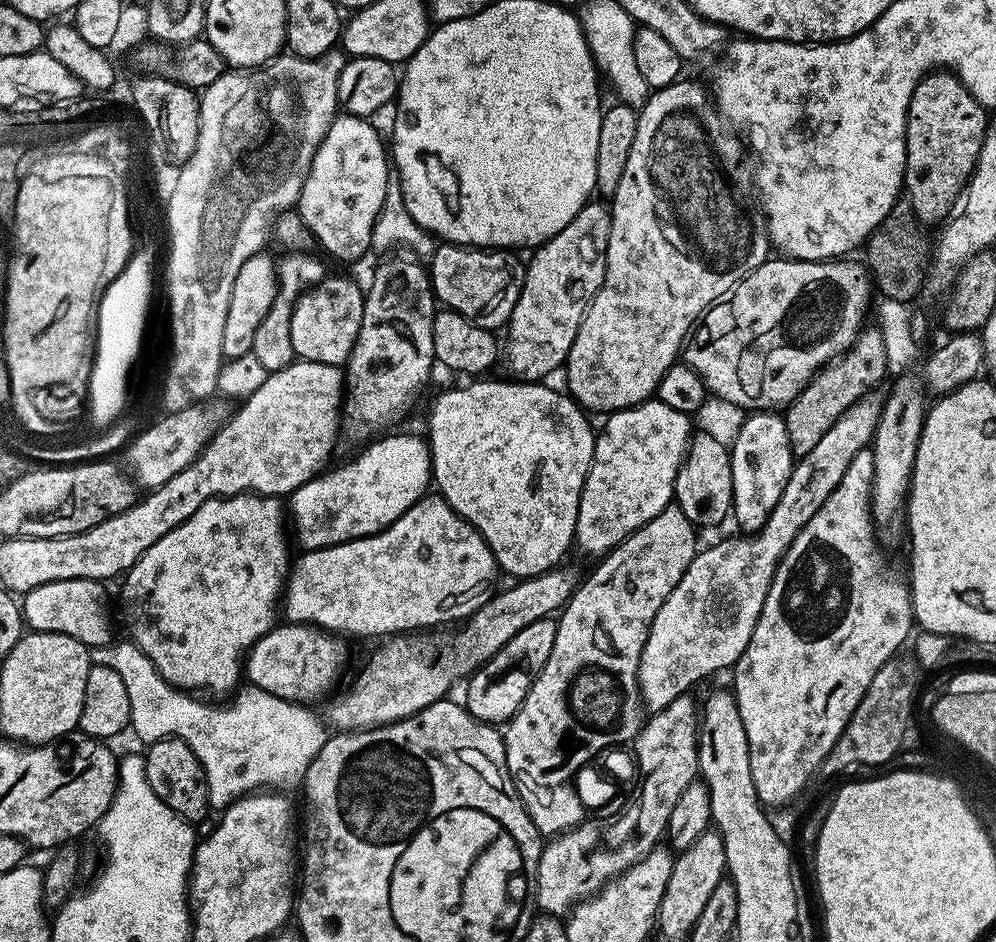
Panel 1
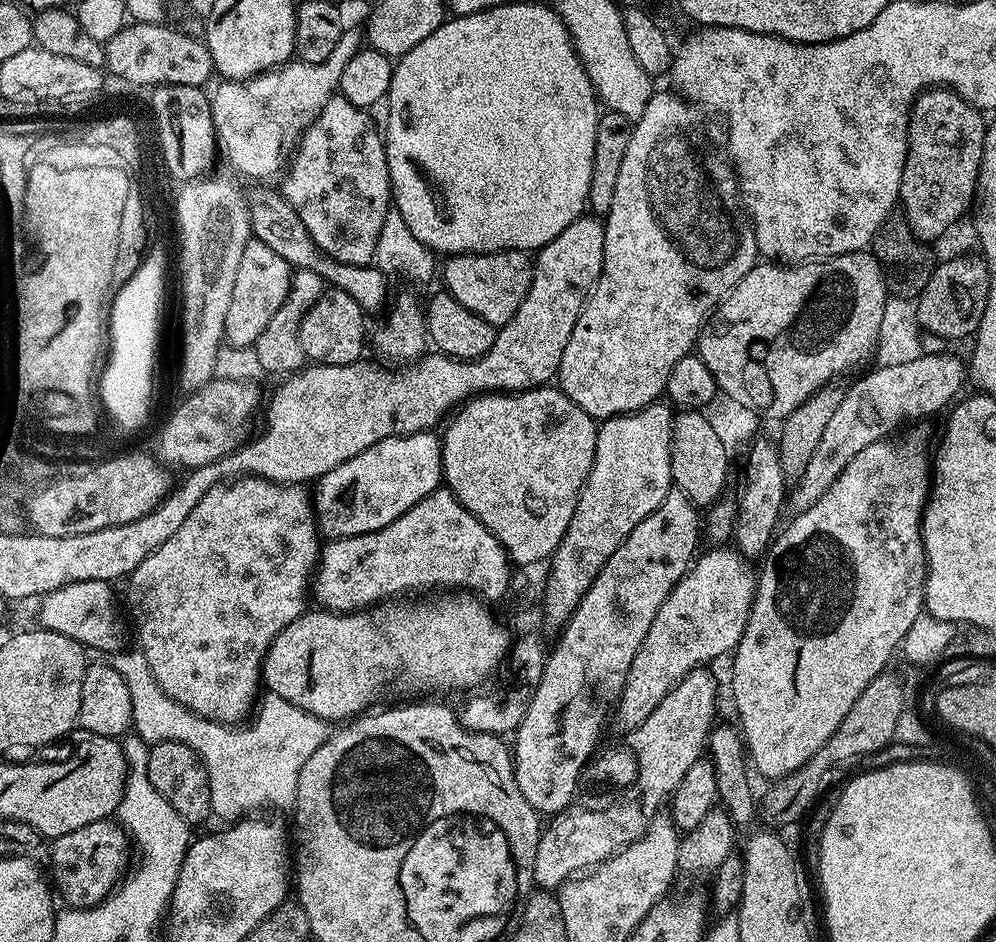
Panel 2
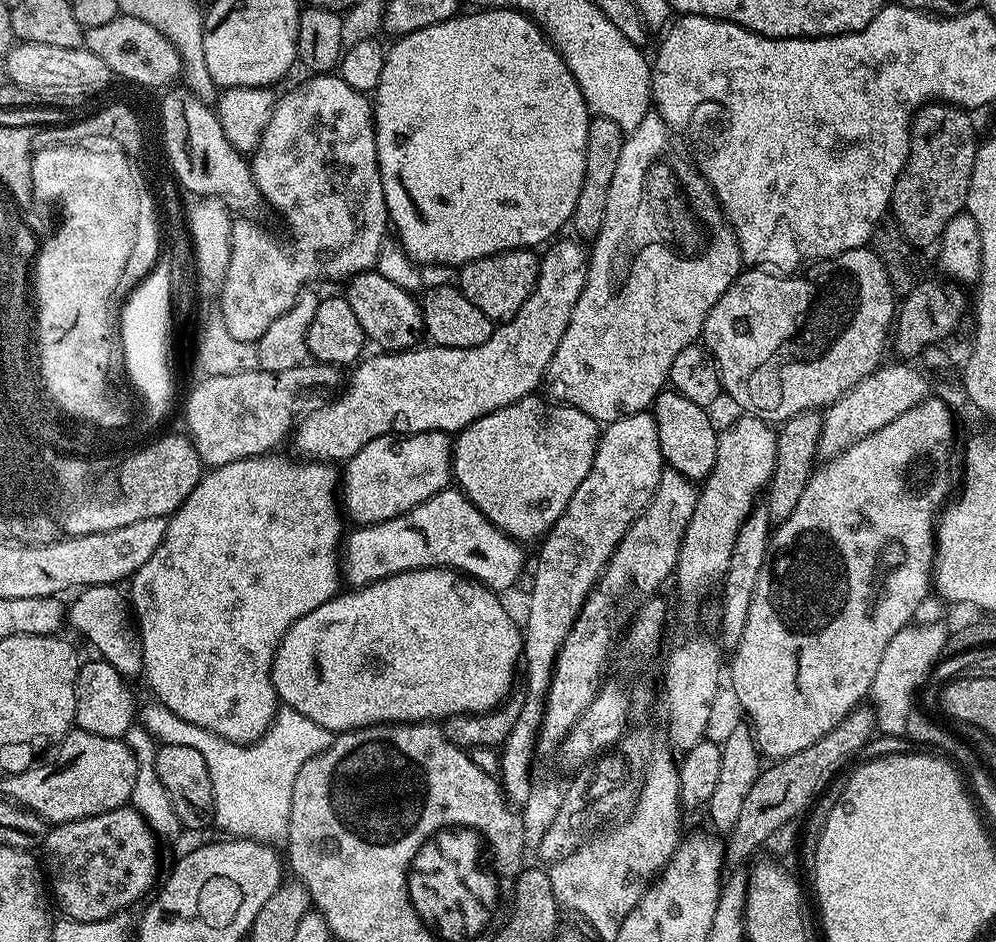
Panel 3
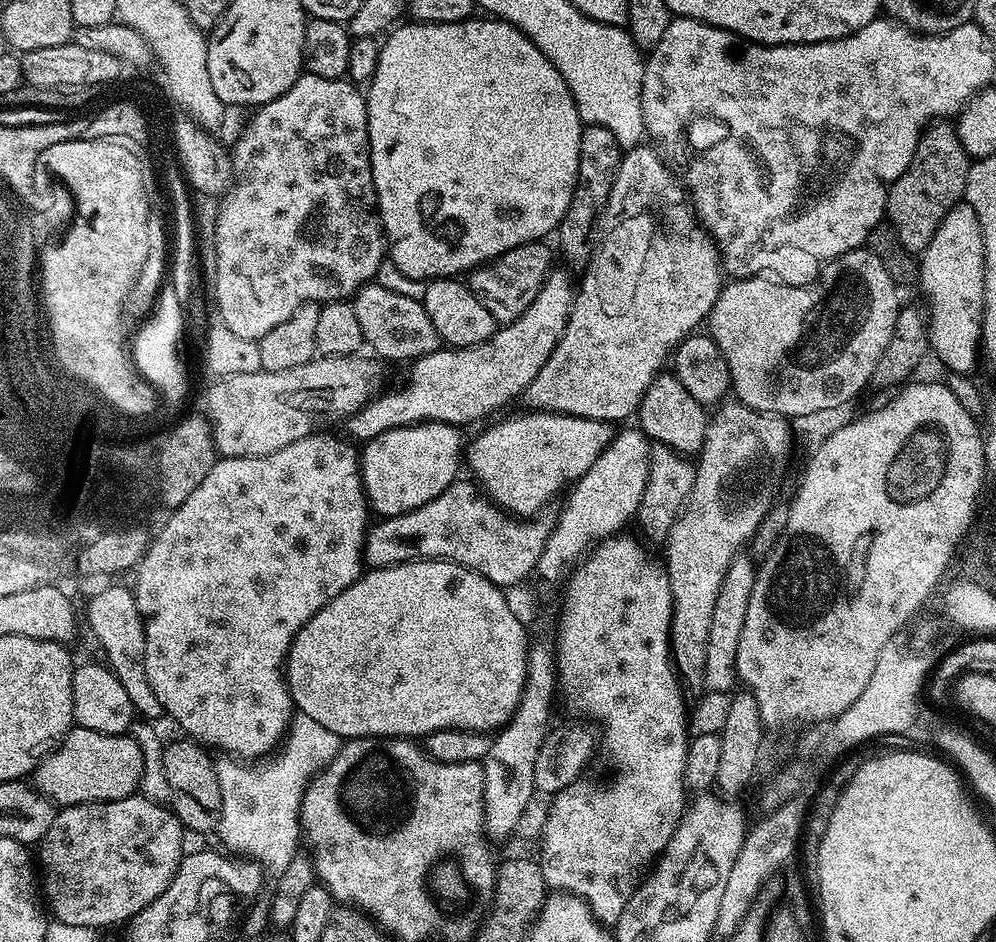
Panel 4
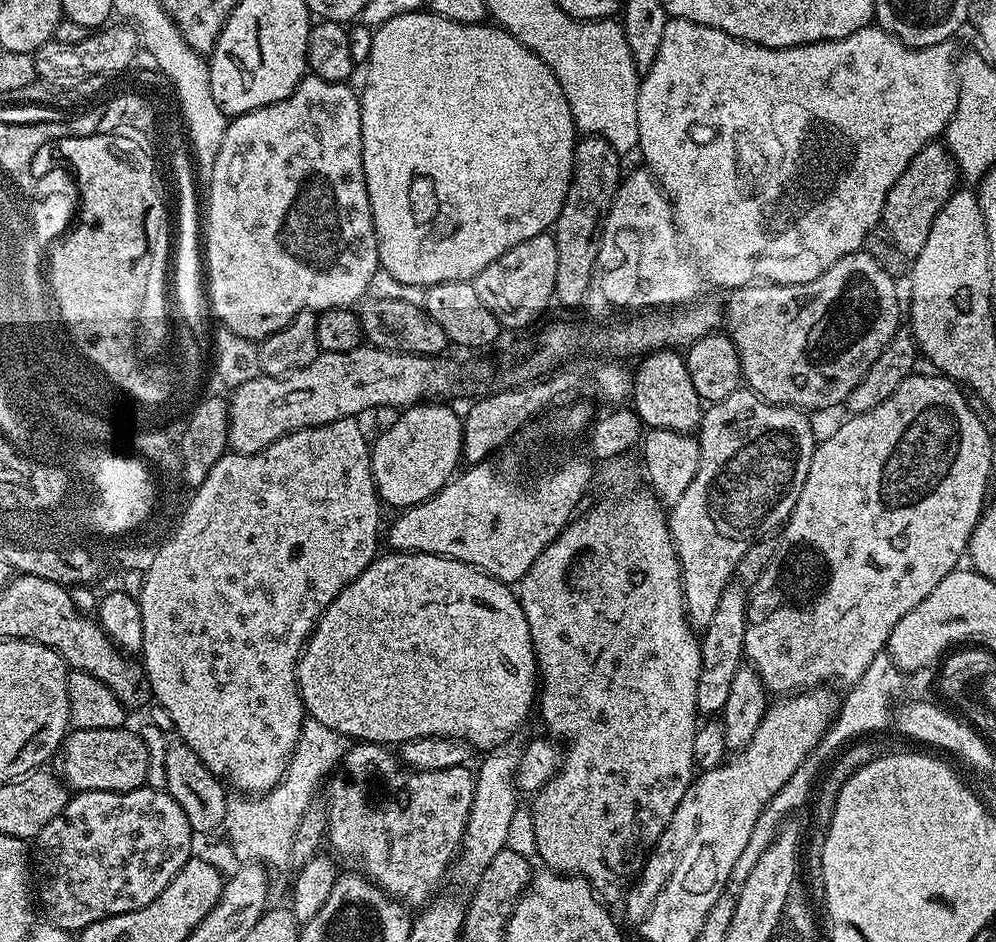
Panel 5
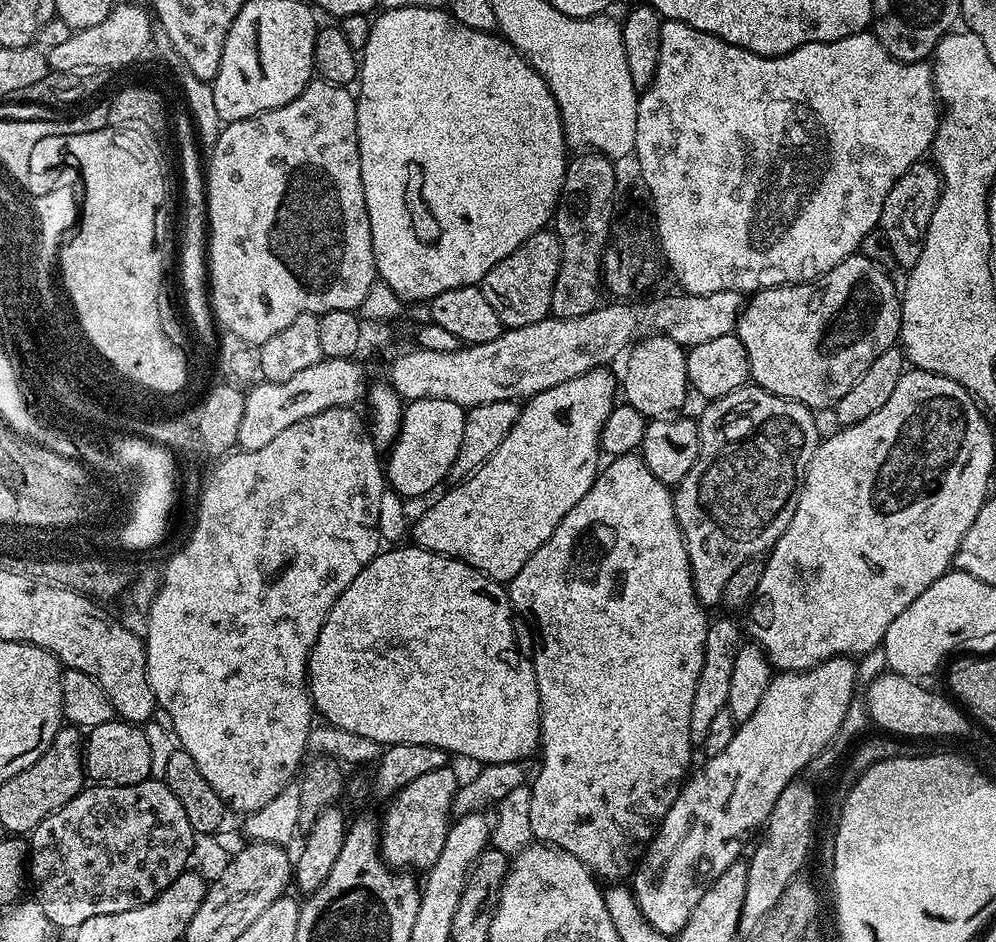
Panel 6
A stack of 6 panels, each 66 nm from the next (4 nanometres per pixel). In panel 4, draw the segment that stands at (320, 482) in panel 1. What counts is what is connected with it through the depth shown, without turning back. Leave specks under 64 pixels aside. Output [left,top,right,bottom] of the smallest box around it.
[360,420,462,518]

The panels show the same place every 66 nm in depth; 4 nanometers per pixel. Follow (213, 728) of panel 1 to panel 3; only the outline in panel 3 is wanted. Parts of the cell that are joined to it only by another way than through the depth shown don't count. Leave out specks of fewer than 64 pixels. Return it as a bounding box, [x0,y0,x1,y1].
[138,702,334,845]

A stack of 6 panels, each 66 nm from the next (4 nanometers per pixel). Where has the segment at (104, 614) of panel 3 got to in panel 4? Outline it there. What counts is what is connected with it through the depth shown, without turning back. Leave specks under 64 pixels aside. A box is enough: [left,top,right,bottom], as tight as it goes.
[88,584,166,722]

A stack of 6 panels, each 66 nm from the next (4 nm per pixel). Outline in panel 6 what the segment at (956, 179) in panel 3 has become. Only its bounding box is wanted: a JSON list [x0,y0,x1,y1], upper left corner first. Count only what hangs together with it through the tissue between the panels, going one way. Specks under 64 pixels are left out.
[878,162,941,270]

